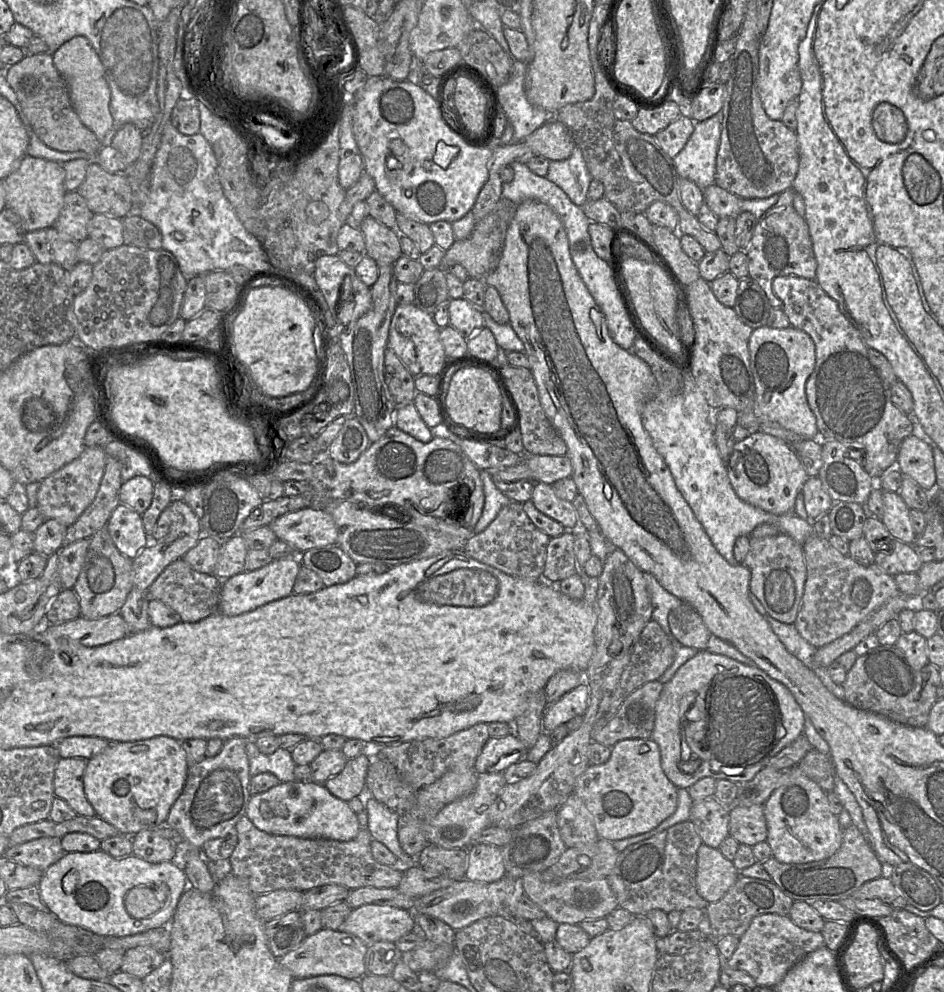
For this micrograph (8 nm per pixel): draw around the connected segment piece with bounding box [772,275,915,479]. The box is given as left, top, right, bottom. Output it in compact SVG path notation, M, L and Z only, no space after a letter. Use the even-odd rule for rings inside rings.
M796 275L779 276L773 279L772 288L783 302L783 311L791 326L803 330L814 341L816 364L813 373L806 383L808 404L816 416L818 434L814 441L839 441L849 449L860 449L864 456L863 468L874 479L896 467L898 450L902 441L915 435L915 420L905 414L891 400L891 385L884 380L880 370L869 356L868 346L860 332L840 311L837 302L832 299L816 282Z

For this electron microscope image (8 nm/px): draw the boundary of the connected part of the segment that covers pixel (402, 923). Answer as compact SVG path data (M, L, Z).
M367 904L353 909L338 931L353 934L368 947L376 942L395 943L414 928L413 914L408 910Z

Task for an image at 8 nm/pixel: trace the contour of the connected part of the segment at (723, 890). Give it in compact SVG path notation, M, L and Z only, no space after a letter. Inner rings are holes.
M701 844L697 851L696 888L708 903L719 901L735 884L740 871L718 848Z

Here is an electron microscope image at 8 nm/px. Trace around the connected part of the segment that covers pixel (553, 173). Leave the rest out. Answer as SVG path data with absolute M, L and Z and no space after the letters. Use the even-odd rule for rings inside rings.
M576 145L568 159L550 161L546 178L559 186L577 206L583 207L589 201L588 189L593 178Z

